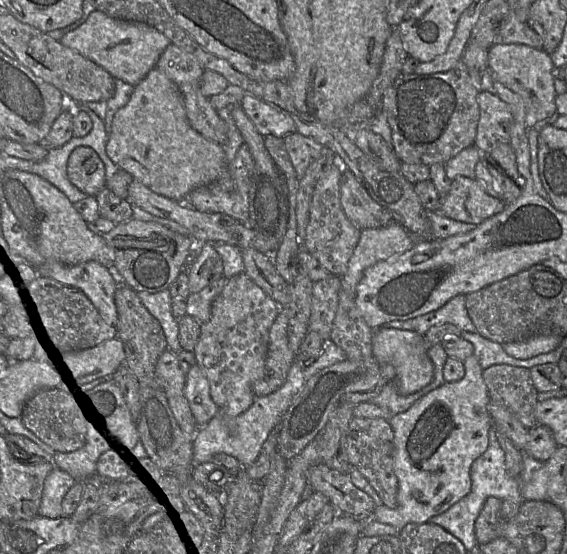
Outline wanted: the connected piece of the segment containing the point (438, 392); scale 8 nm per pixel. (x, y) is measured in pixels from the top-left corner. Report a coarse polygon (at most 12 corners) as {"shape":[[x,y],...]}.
{"shape":[[475,355],[407,411],[355,417],[394,433],[397,506],[372,518],[427,523],[471,490],[492,422]]}

